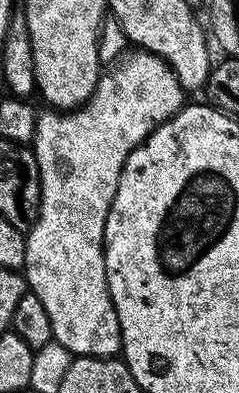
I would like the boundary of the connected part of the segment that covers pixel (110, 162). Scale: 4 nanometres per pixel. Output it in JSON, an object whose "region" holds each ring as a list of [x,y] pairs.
{"region":[[[132,50],[116,68],[101,75],[92,97],[80,108],[71,110],[44,110],[36,117],[34,151],[40,181],[42,206],[38,222],[27,232],[26,262],[22,275],[27,287],[38,294],[46,314],[50,317],[52,339],[66,348],[73,357],[121,355],[120,327],[114,302],[106,282],[104,265],[104,231],[118,178],[126,166],[126,158],[160,124],[176,115],[186,103],[186,90],[178,82],[171,66],[153,52]]]}

